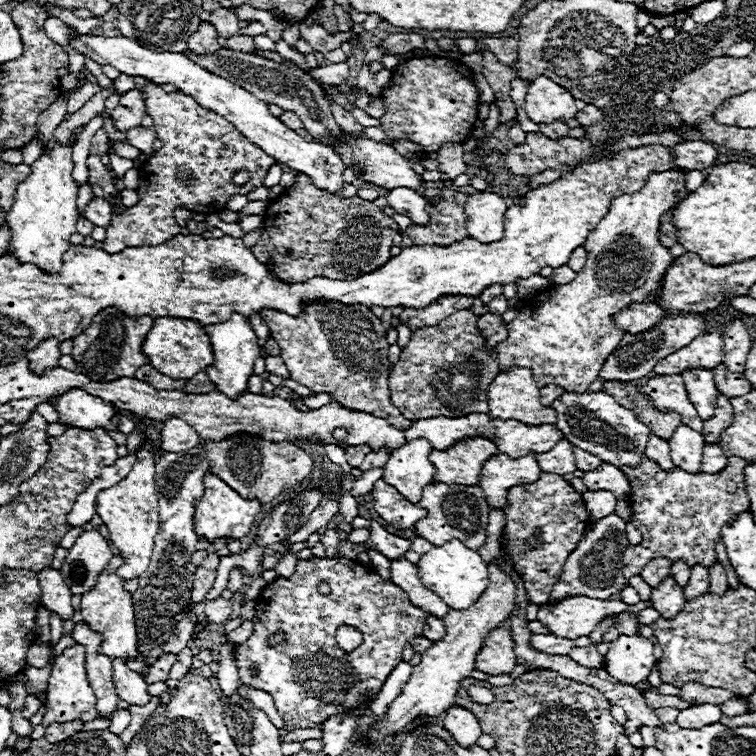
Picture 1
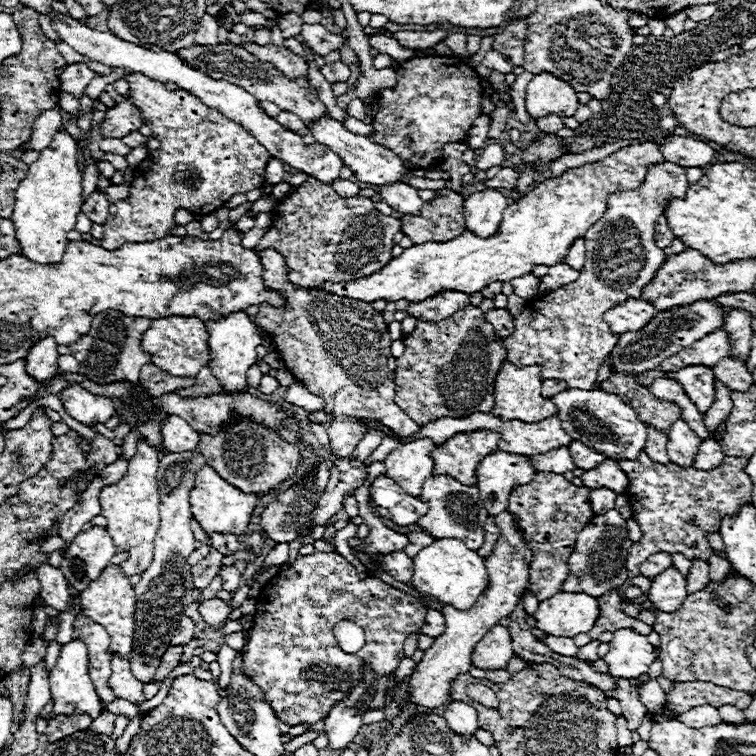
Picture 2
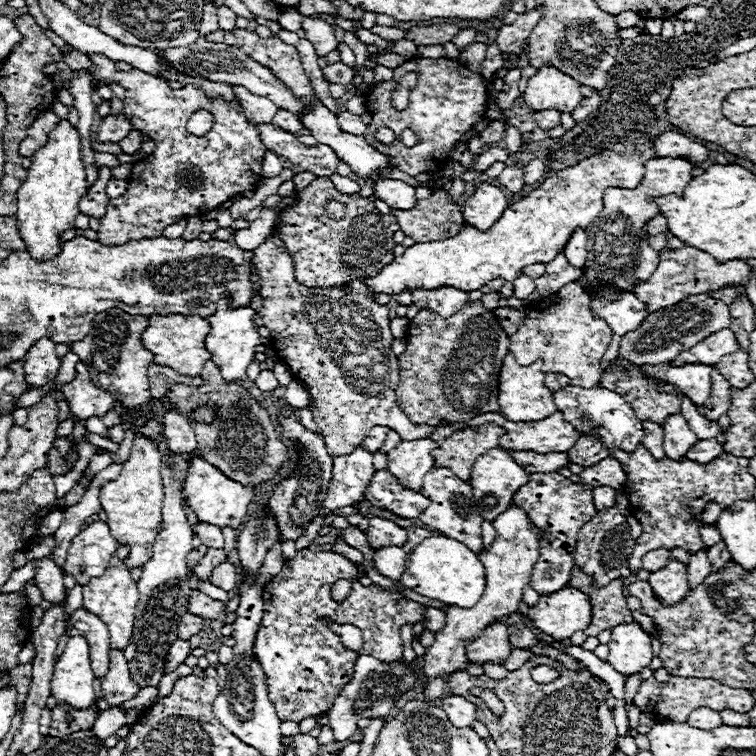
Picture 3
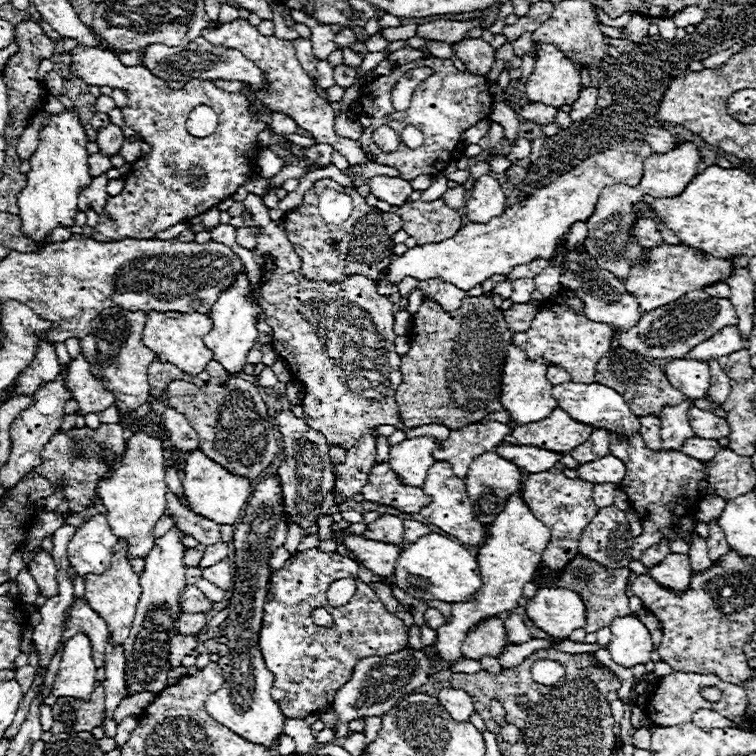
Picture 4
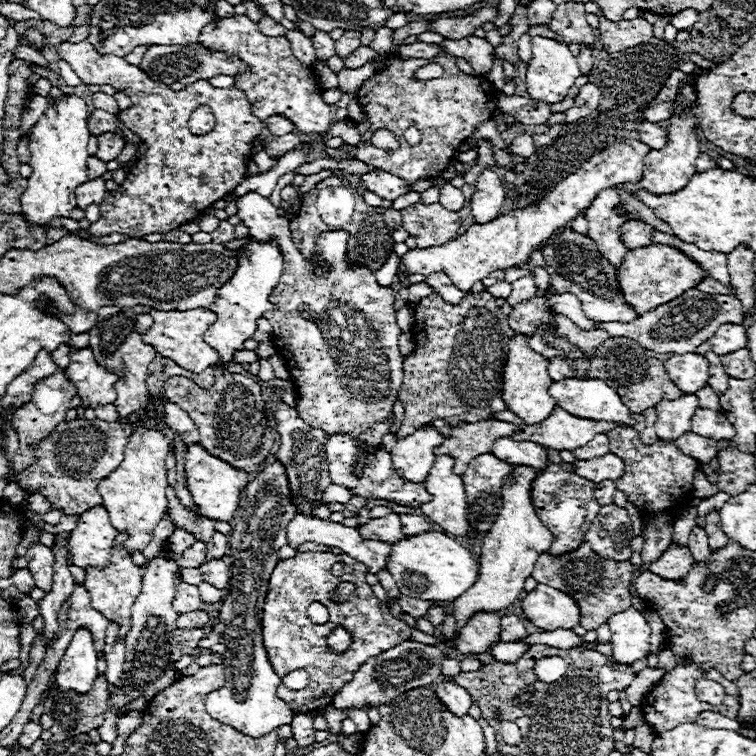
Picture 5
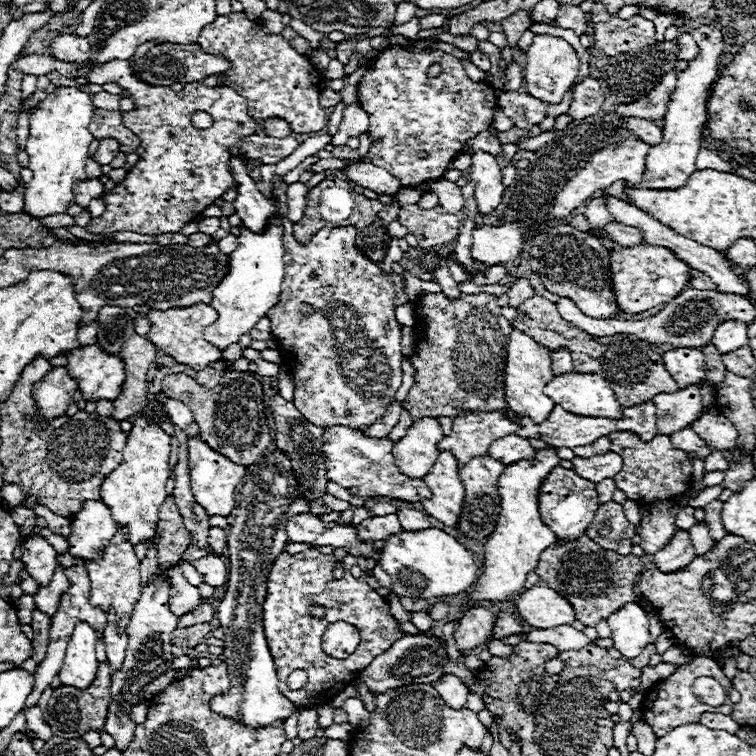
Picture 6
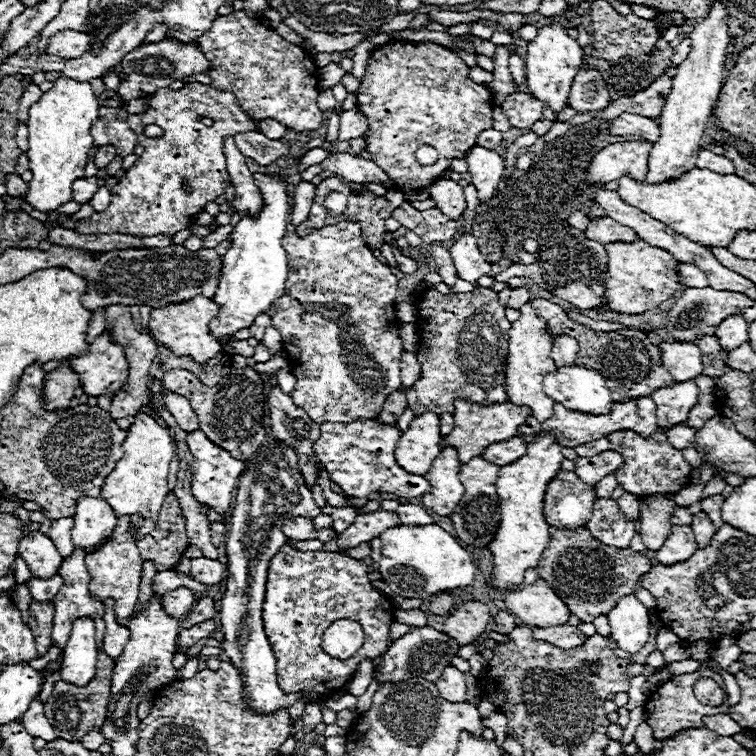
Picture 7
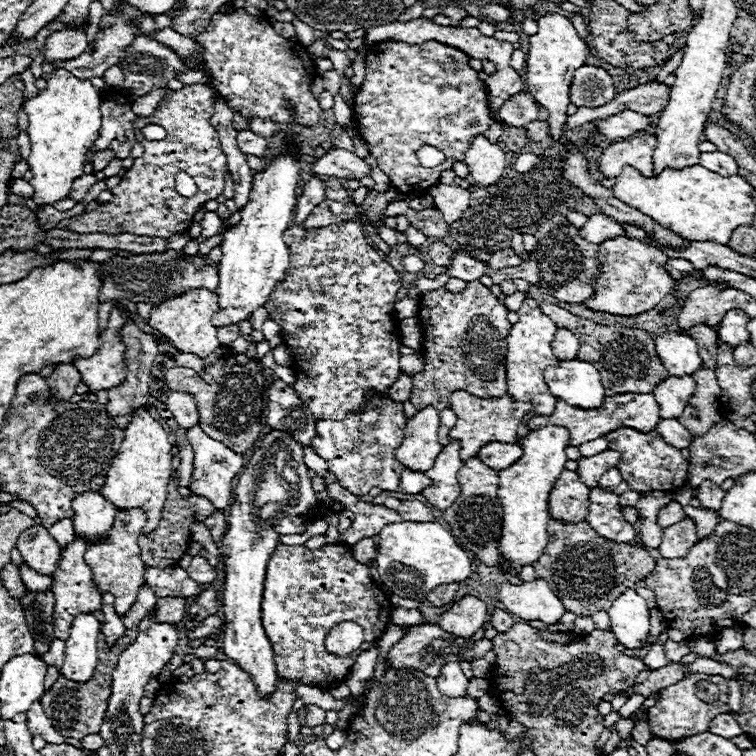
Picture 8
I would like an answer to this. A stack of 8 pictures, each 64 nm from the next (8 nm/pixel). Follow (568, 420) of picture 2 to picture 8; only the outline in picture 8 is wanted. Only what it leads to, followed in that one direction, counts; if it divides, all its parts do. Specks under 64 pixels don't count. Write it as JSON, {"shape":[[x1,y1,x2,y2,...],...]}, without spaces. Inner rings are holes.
{"shape":[[566,360,544,372,546,386,550,394,564,400,576,408,602,408,604,404,604,386,600,382,598,370,582,360]]}

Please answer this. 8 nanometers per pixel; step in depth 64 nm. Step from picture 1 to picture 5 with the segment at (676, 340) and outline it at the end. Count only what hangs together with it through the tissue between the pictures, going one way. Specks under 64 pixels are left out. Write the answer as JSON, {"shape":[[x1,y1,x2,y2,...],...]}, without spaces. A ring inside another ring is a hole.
{"shape":[[692,288,690,292,684,292,682,296,674,298,670,304,662,304,656,310,650,310,650,312,642,314,638,320,634,320,630,324,588,320,584,316,582,304,578,300,574,300,574,294,570,294,570,292,566,292,566,294,550,294,548,302,550,302,554,312,562,312,564,316,570,316,578,324,579,328,584,330,603,328,608,330,608,334,612,334,612,336,626,336,626,338,638,342,644,350,652,350,656,354,686,354,686,352,694,352,694,348,698,348,698,344,702,344,704,340,714,336,714,332,722,324,742,324,746,320,744,312,740,308,740,302,736,298,720,296,720,294,706,294,706,292,700,292,696,288]]}

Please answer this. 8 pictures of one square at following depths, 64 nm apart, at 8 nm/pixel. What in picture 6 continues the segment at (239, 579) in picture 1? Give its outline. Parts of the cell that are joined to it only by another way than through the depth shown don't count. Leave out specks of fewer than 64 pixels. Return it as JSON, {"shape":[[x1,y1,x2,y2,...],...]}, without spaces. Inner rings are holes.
{"shape":[[208,554,206,558,202,560,196,560,194,562,194,568,202,574,204,582,218,588,218,586,224,586,228,582,228,566,222,562,220,556,212,556]]}

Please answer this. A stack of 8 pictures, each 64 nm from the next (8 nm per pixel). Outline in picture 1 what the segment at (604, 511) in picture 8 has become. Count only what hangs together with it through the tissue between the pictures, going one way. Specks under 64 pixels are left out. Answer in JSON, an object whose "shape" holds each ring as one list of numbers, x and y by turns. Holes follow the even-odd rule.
{"shape":[[610,514,598,522,592,522,584,532,578,548,568,556,548,602,552,604,570,596,594,596,598,600,616,596,624,586,628,586,628,580,622,576,622,552,626,546,626,522,622,522,622,518]]}

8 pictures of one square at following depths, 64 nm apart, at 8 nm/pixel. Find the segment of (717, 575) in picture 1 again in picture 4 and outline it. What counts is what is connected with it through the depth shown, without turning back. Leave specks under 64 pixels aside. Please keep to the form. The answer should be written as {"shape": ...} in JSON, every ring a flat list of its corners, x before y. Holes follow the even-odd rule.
{"shape":[[712,522,712,524,708,524,708,526,710,526,708,552,710,552,710,560,712,560,712,562,716,562,720,556,728,554,730,546,728,546,728,542,726,542,726,538,724,538,724,532,720,530,718,522]]}

